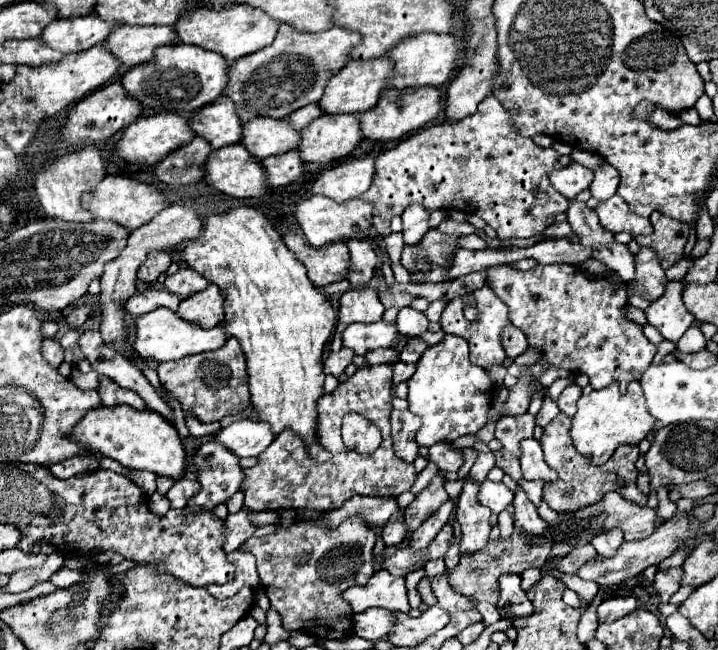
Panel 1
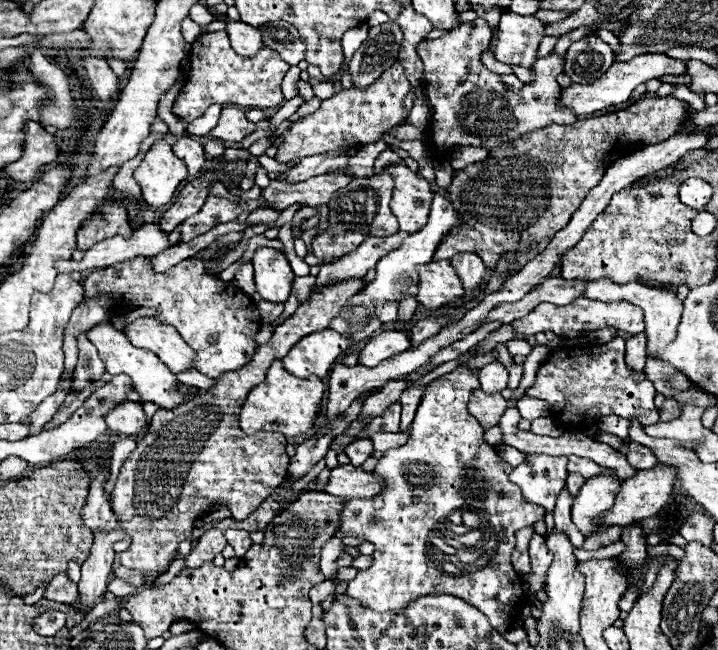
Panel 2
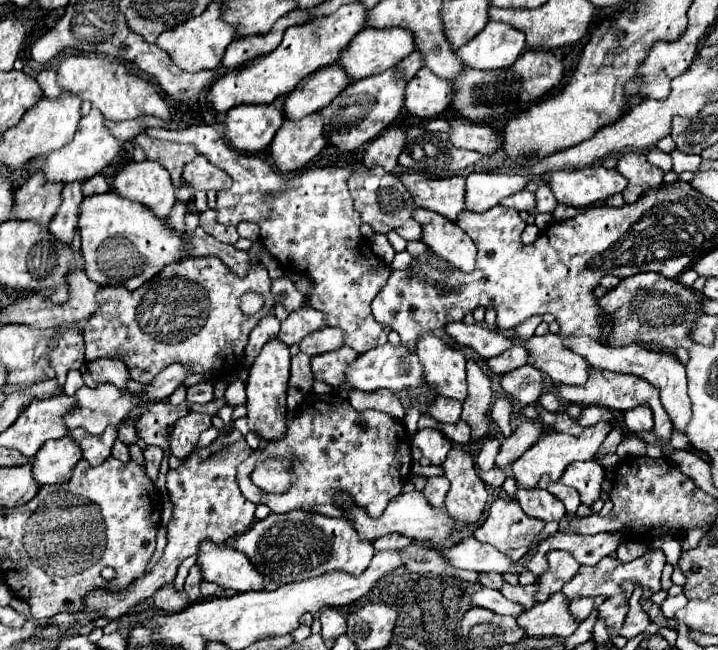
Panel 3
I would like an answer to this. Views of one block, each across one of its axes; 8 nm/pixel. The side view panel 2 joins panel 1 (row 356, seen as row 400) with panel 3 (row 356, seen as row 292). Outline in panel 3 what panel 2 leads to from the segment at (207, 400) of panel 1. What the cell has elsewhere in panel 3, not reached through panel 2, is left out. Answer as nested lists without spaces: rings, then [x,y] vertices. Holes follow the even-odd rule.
[[[340,346],[340,350],[332,350],[332,354],[318,354],[312,356],[312,376],[314,380],[326,382],[332,388],[338,388],[344,378],[344,368],[356,360],[356,352],[350,346]]]

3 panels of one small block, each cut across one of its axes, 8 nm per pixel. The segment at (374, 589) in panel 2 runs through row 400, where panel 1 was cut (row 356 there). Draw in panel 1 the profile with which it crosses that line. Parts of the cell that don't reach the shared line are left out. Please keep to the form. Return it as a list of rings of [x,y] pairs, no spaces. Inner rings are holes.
[[[446,334],[436,346],[428,346],[416,364],[416,374],[408,380],[410,412],[422,418],[416,442],[432,446],[442,440],[456,440],[466,434],[476,434],[488,422],[492,402],[492,380],[486,370],[470,364],[468,342],[460,336]]]

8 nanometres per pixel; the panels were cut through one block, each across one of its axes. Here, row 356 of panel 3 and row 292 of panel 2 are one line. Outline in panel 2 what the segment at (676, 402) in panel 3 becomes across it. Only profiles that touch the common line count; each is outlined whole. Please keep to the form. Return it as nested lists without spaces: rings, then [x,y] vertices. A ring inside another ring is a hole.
[[[600,278],[596,282],[588,282],[584,288],[586,298],[594,300],[626,300],[644,310],[646,320],[646,338],[648,338],[648,354],[654,356],[660,348],[668,346],[676,338],[676,328],[682,318],[682,302],[672,288],[654,288],[644,286],[642,282],[628,282],[628,286],[616,286],[616,282],[608,282],[608,278]]]

